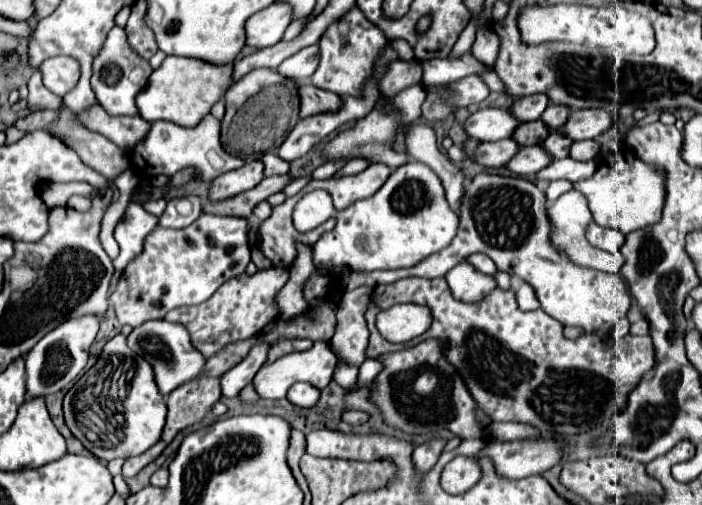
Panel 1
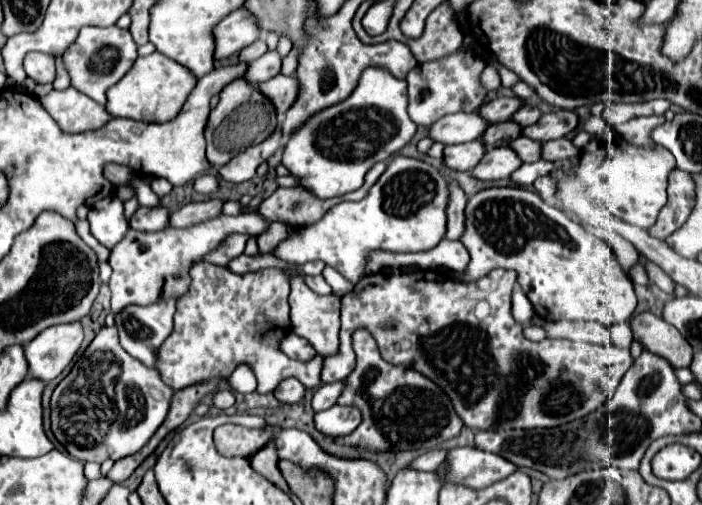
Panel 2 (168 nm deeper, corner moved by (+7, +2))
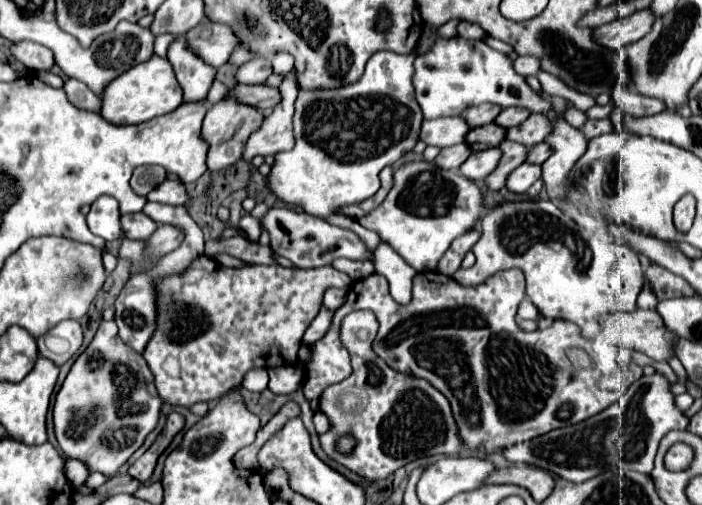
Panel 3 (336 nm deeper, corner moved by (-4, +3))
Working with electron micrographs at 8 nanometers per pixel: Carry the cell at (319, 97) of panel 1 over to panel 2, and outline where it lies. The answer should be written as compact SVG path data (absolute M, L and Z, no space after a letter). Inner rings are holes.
M273 76L271 80L257 84L257 88L261 94L265 94L265 96L269 96L269 100L273 100L277 114L287 112L299 92L299 84L293 76Z

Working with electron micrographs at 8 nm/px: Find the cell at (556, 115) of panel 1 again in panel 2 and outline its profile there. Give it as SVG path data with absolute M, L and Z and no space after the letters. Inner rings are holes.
M523 104L515 114L513 114L513 122L515 124L521 124L521 126L529 126L529 124L535 124L541 116L541 110L537 106L531 106L531 104Z

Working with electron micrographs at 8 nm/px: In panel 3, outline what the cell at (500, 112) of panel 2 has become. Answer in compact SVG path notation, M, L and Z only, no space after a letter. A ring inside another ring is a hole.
M484 103L480 107L470 107L466 113L462 113L464 119L468 119L468 123L472 127L482 127L482 125L488 125L488 123L494 123L496 115L500 115L500 107L494 105L494 103Z

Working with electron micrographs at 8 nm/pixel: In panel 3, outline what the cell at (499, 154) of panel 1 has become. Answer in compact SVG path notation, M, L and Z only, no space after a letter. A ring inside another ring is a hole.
M458 143L448 149L442 149L442 153L436 157L436 165L440 165L442 169L458 169L470 155L472 147L468 143Z

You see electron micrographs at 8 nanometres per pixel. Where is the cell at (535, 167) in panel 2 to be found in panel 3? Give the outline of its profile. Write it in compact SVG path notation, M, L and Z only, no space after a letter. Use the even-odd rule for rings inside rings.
M522 163L518 169L514 169L506 181L506 187L514 193L526 193L538 179L542 177L542 167L532 163Z

